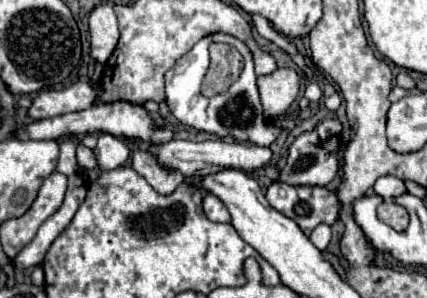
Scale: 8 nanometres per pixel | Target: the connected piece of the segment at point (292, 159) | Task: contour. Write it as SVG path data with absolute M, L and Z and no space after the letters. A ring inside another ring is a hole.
M323 120L313 130L297 136L289 148L289 158L281 170L279 180L293 186L327 186L339 174L341 162L337 158L337 152L341 146L341 132L343 126L339 120Z

